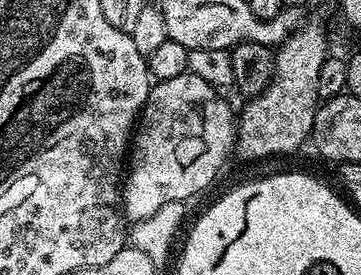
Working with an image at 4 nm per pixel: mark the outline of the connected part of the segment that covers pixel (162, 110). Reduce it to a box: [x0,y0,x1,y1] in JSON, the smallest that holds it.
[121,71,237,222]

